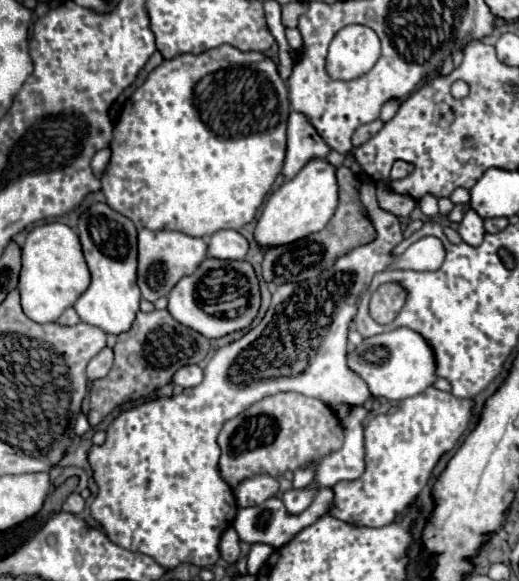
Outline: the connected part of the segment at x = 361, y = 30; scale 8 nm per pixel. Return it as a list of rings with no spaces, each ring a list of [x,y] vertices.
[[[348,25],[338,31],[328,47],[326,73],[332,79],[356,79],[372,69],[380,57],[378,35],[364,25]]]

